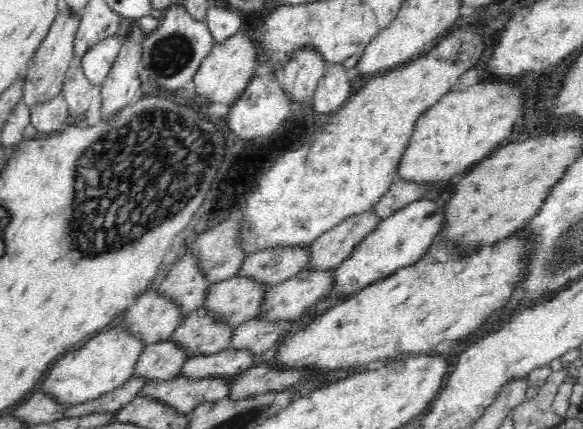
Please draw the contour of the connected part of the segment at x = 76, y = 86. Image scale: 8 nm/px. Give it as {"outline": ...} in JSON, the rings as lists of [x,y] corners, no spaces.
{"outline":[[[72,64],[68,68],[60,95],[67,102],[69,111],[81,117],[89,109],[93,97],[99,94],[100,88],[91,83],[81,65]]]}

